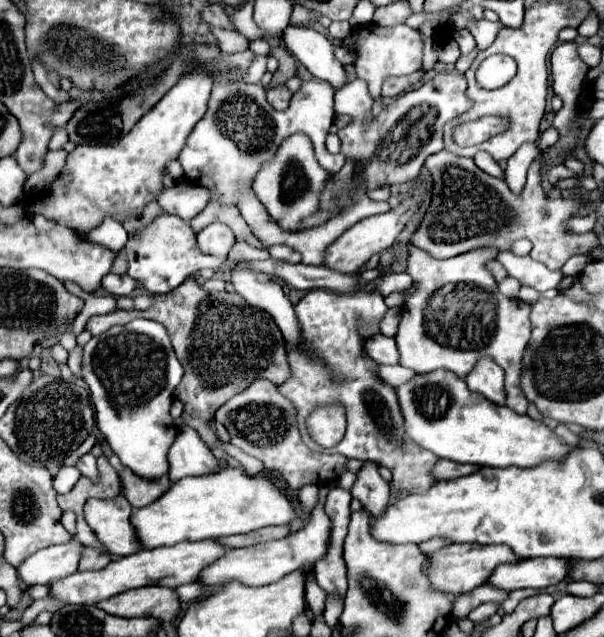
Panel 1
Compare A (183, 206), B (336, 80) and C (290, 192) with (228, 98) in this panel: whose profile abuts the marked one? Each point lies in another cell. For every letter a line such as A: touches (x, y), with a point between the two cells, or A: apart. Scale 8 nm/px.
A: touches (202, 186)
B: touches (326, 81)
C: touches (312, 147)

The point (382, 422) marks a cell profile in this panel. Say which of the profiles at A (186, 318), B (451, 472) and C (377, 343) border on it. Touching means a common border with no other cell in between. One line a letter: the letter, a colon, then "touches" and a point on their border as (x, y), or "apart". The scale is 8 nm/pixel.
A: touches (289, 367)
B: touches (433, 473)
C: touches (367, 353)

